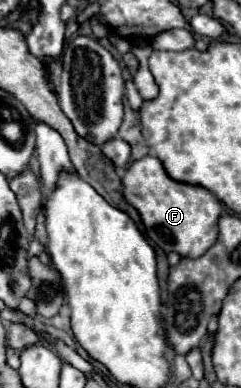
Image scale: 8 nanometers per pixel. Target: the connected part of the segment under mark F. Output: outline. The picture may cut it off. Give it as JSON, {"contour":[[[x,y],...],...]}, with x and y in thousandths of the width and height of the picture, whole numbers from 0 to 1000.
{"contour":[[[602,402],[552,418],[510,454],[510,479],[519,515],[577,546],[618,619],[676,649],[734,649],[751,665],[826,665],[892,629],[909,608],[900,567],[917,557],[917,521],[834,479],[710,464],[660,407]]]}

